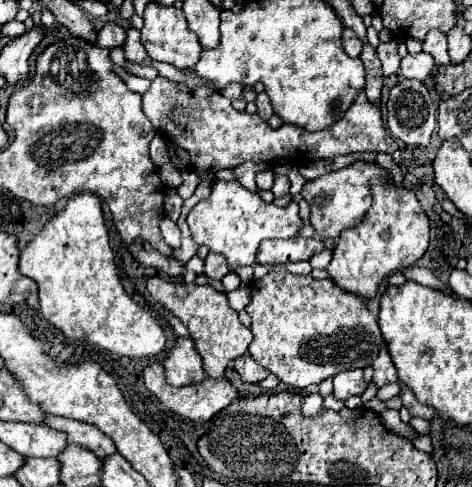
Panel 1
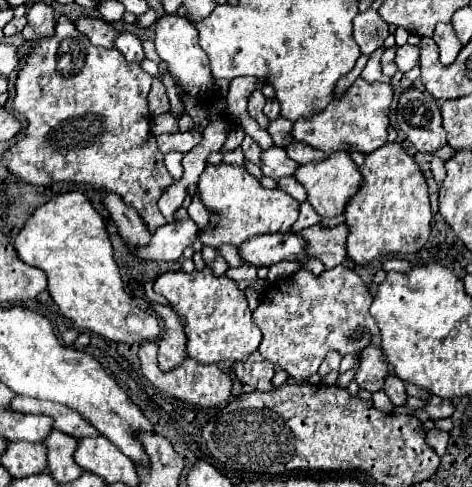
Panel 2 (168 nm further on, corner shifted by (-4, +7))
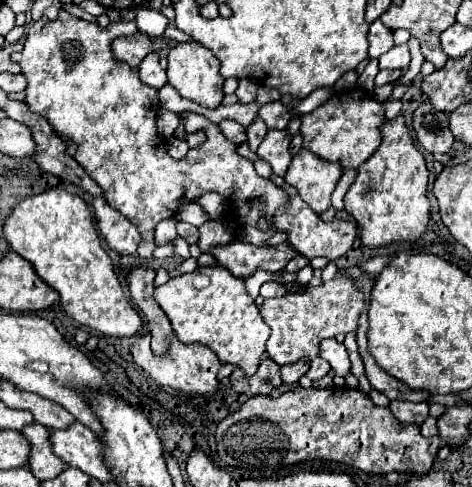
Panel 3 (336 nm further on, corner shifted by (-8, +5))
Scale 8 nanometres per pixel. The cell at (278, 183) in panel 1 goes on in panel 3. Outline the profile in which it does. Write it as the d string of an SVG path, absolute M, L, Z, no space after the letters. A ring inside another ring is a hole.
M268 129L266 137L262 139L260 147L258 147L258 157L266 159L270 165L272 165L272 171L280 177L284 177L284 171L288 169L290 161L292 161L292 155L288 151L290 147L290 133L284 129L284 131L278 131L278 129Z

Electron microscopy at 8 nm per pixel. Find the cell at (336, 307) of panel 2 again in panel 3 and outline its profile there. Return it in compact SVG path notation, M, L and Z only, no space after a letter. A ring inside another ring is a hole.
M334 277L318 287L308 285L306 293L296 295L288 293L276 299L264 299L260 315L266 325L272 329L270 339L266 341L266 351L272 361L278 365L294 363L302 357L310 359L310 371L306 373L312 381L328 375L330 363L318 357L318 347L322 339L336 337L338 333L354 333L358 327L358 317L364 307L364 295L354 287L354 279Z

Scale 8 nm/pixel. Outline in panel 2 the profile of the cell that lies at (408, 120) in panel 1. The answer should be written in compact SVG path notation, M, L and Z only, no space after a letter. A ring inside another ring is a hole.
M418 87L402 91L396 107L396 123L418 151L434 153L446 145L440 105L428 91Z

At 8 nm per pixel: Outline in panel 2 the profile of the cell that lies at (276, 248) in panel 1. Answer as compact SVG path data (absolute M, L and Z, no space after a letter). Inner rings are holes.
M292 231L270 233L268 237L252 237L240 247L240 257L254 267L268 267L284 259L302 259L304 237Z

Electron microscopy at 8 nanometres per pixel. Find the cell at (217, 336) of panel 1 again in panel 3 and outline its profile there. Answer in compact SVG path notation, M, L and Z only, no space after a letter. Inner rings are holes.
M220 265L198 267L192 273L172 277L168 283L156 287L154 299L182 343L206 345L218 355L220 363L232 363L244 369L248 377L256 373L270 331L260 317L254 299L248 295L244 279L234 277Z

